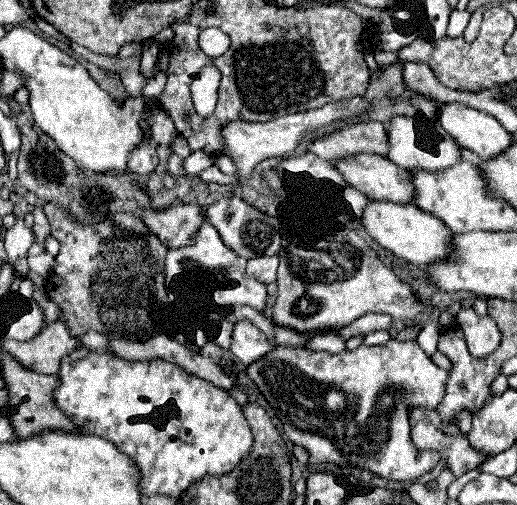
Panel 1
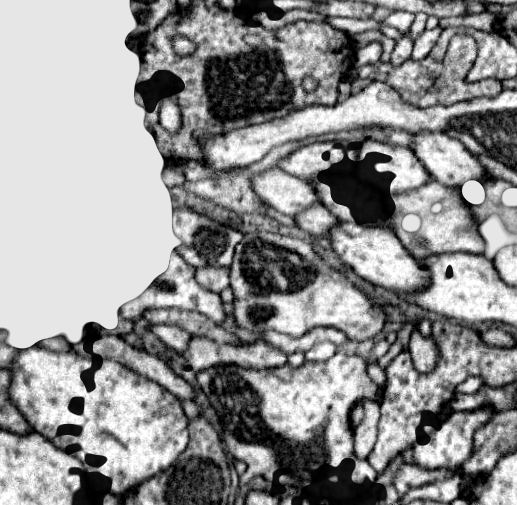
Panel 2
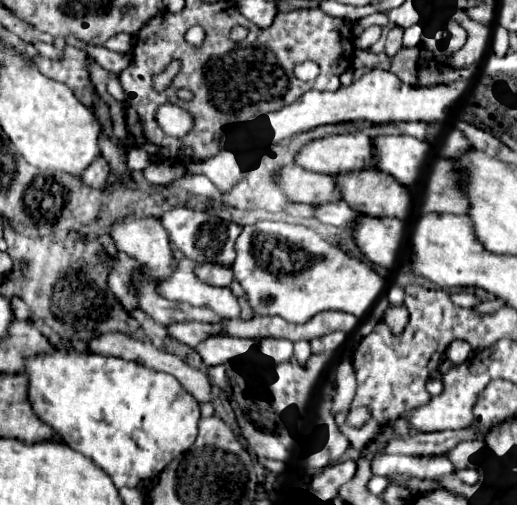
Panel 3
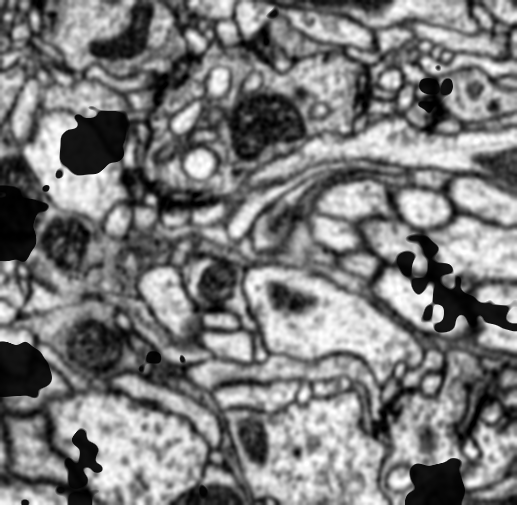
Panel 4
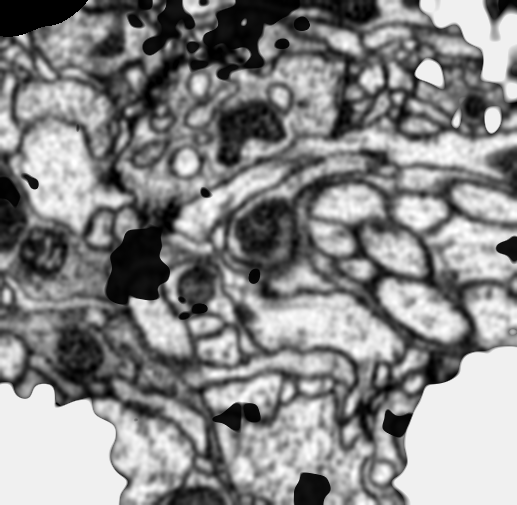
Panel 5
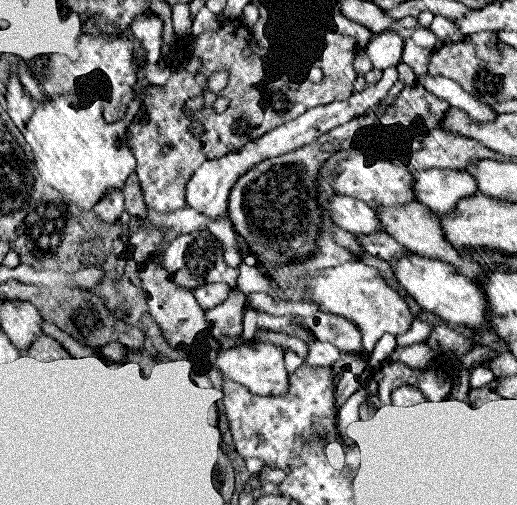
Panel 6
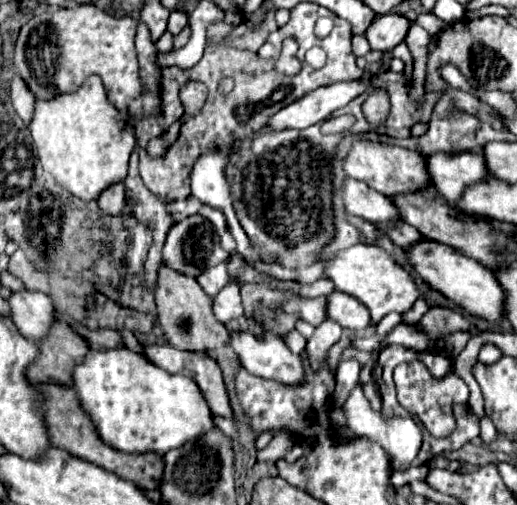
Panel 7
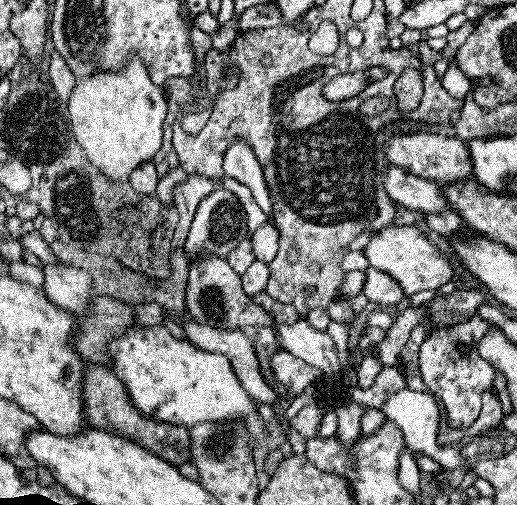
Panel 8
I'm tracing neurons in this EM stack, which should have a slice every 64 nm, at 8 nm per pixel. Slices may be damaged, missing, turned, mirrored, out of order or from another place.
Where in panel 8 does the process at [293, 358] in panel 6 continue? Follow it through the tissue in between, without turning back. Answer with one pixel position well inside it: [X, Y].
[319, 319]

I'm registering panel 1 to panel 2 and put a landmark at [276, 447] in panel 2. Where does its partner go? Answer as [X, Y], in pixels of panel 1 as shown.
[337, 436]

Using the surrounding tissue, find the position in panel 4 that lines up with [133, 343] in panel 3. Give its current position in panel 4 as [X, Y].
[143, 382]

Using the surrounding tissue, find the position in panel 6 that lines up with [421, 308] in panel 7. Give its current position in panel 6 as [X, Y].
[419, 328]

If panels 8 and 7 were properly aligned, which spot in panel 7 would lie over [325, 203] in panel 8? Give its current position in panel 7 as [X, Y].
[295, 225]

